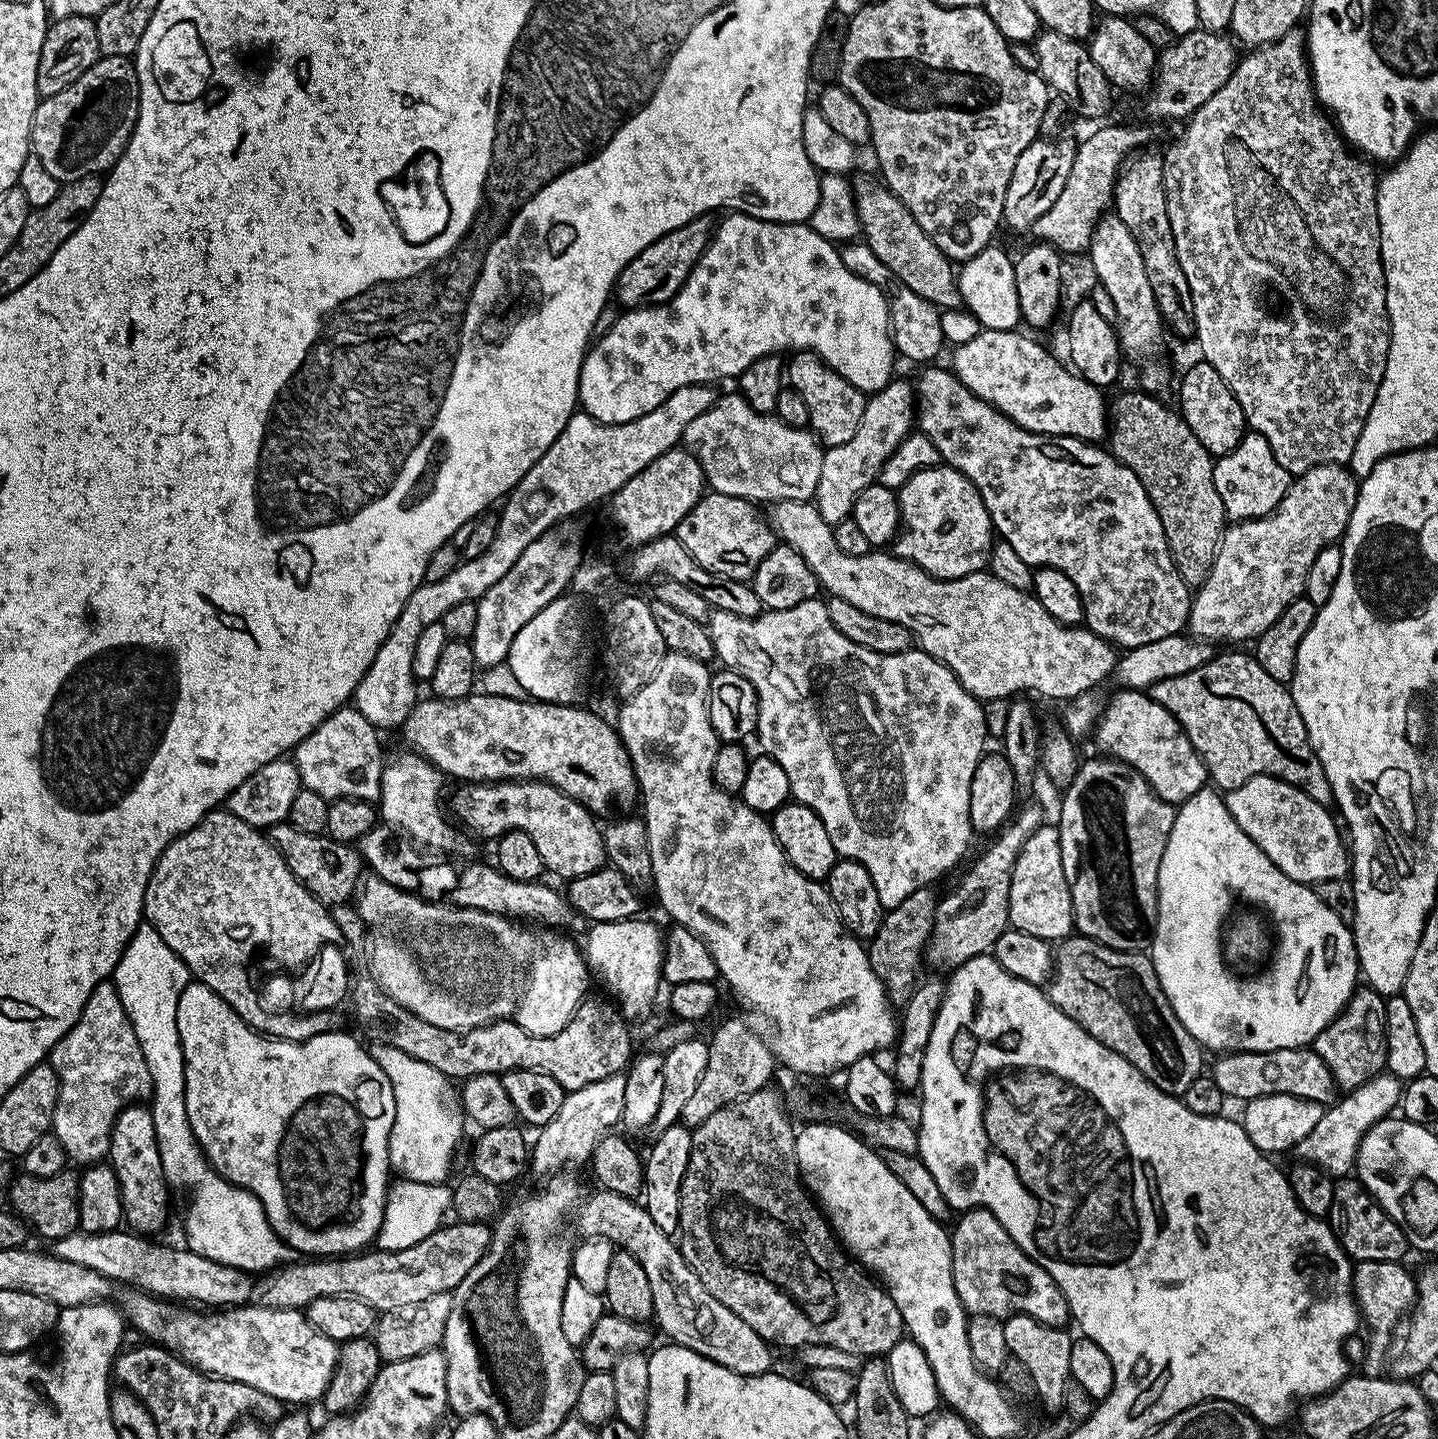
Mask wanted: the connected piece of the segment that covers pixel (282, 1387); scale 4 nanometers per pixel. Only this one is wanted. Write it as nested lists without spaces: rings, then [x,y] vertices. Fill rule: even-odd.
[[[132,1294],[122,1311],[127,1323],[132,1324],[153,1345],[175,1353],[186,1363],[212,1377],[245,1383],[246,1386],[256,1387],[264,1394],[283,1401],[288,1406],[304,1406],[307,1400],[319,1401],[327,1390],[336,1369],[338,1355],[337,1341],[326,1338],[308,1321],[307,1315],[299,1308],[250,1308],[252,1306],[232,1306],[220,1310],[217,1316],[198,1316],[187,1312],[187,1307],[177,1306],[163,1298],[147,1294]]]

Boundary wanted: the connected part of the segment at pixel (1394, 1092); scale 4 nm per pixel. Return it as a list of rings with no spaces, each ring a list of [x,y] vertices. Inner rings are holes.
[[[1381,1074],[1373,1080],[1367,1080],[1353,1092],[1337,1099],[1331,1106],[1325,1107],[1322,1118],[1302,1142],[1298,1142],[1294,1149],[1297,1161],[1318,1166],[1323,1172],[1333,1178],[1343,1178],[1356,1167],[1358,1146],[1370,1130],[1380,1120],[1391,1117],[1394,1109],[1399,1105],[1402,1095],[1402,1081],[1391,1074]]]

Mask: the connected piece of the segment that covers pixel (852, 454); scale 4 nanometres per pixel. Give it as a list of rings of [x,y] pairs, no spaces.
[[[899,378],[889,380],[881,392],[871,393],[867,397],[862,410],[862,422],[858,422],[858,430],[854,430],[854,438],[850,438],[850,442],[842,442],[842,446],[834,446],[825,451],[822,458],[822,475],[818,478],[814,503],[818,514],[822,514],[822,518],[827,524],[835,526],[843,520],[849,519],[852,504],[858,493],[863,488],[868,488],[871,484],[877,483],[886,458],[890,458],[890,454],[894,454],[894,450],[908,437],[909,432],[913,431],[914,408],[912,412],[912,396],[914,400],[914,388],[911,383],[907,384],[906,381],[899,380]]]

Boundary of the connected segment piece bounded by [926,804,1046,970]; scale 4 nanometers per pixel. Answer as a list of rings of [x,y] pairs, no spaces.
[[[1032,804],[1029,808],[1022,808],[1009,819],[1003,831],[993,839],[997,840],[973,862],[972,869],[961,878],[960,885],[945,900],[943,898],[937,903],[933,930],[929,936],[926,949],[928,964],[930,962],[936,968],[951,970],[960,964],[964,964],[970,958],[991,953],[994,942],[998,942],[998,938],[1003,934],[1004,929],[1009,927],[1008,898],[1010,896],[1010,874],[1014,870],[1014,862],[1018,858],[1018,850],[1022,848],[1026,838],[1030,834],[1034,834],[1034,830],[1038,830],[1046,823],[1046,816],[1044,816],[1043,810],[1038,805]]]

